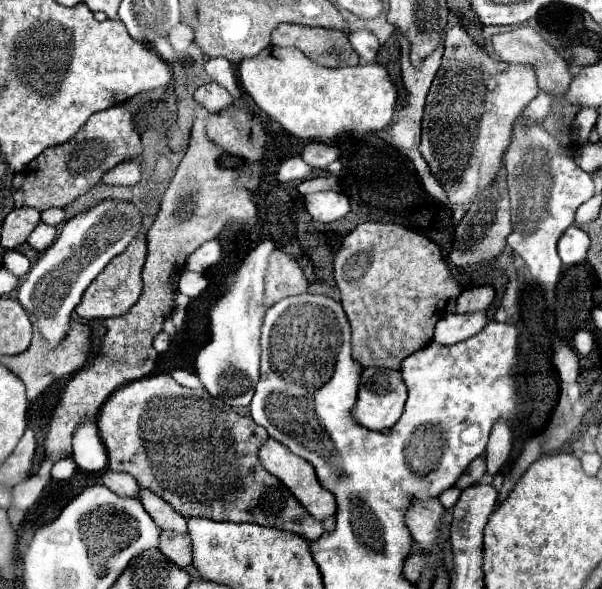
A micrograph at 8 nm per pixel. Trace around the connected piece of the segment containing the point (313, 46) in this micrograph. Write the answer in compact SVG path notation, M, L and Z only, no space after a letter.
M278 25L272 31L272 45L296 47L312 61L324 67L352 67L360 63L358 53L352 49L348 37L340 29L304 27L304 25Z

